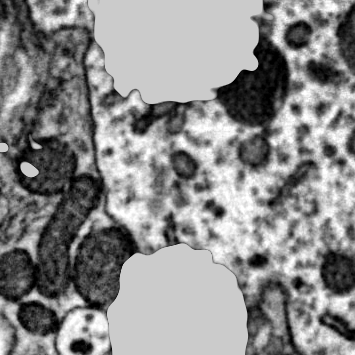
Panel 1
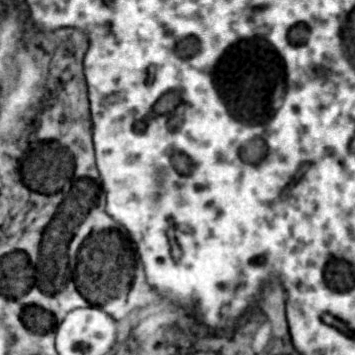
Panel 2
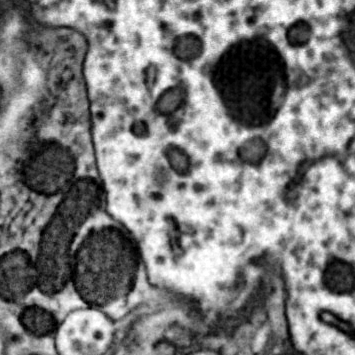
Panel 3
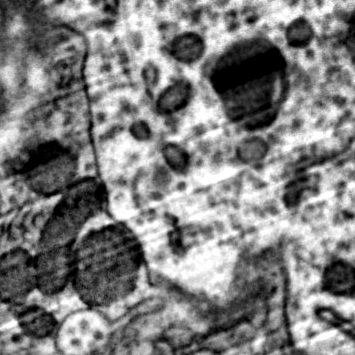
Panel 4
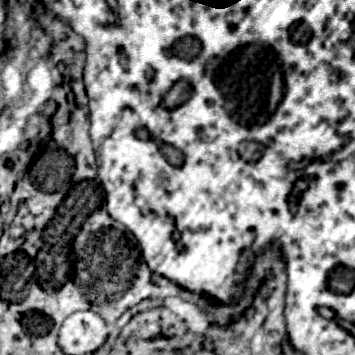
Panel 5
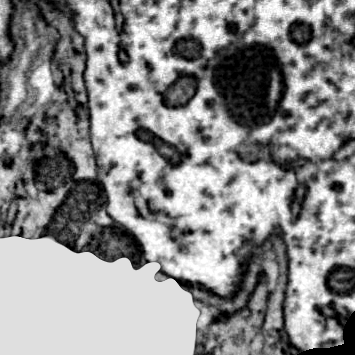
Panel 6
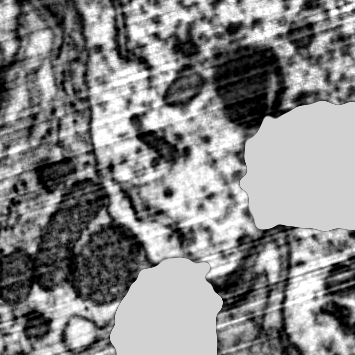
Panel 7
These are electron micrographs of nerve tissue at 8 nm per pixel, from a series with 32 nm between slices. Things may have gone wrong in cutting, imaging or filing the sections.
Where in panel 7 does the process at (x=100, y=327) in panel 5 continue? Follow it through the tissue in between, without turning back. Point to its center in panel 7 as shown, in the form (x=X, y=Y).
(x=80, y=335)

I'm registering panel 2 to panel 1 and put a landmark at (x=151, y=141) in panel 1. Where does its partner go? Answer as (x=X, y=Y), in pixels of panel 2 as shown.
(x=151, y=141)

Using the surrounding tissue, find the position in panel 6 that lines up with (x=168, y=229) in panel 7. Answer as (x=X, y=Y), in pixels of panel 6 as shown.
(x=168, y=229)

